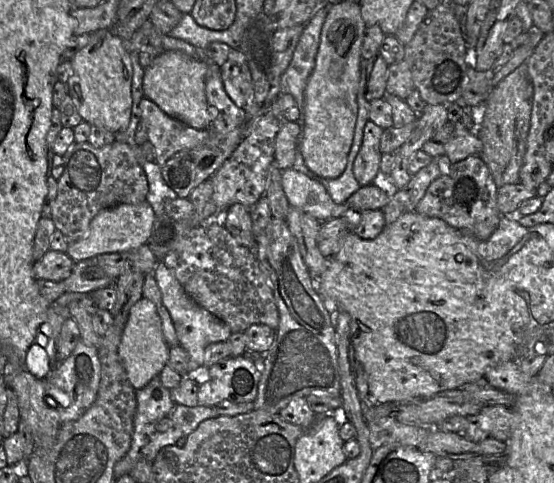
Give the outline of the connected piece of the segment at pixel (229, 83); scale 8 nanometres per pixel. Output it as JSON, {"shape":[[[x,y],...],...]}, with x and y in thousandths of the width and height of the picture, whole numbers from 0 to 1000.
{"shape":[[[417,101],[408,128],[397,137],[397,151],[406,190],[440,228],[458,182],[442,114],[431,101]]]}

